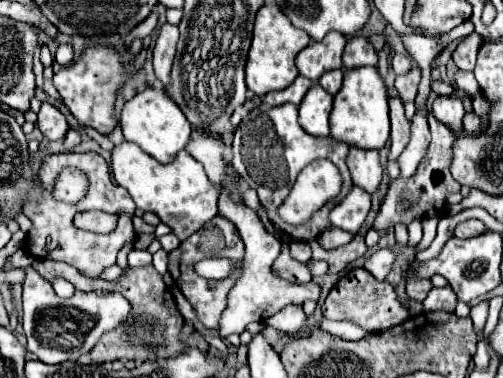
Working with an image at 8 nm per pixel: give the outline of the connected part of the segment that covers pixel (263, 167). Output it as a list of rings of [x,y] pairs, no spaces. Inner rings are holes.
[[[285,103],[285,105],[279,105],[279,107],[257,107],[253,109],[237,127],[235,131],[235,139],[233,139],[233,159],[231,159],[231,165],[233,169],[239,173],[239,177],[243,181],[247,181],[247,185],[251,189],[257,191],[259,195],[259,201],[261,205],[267,209],[267,215],[269,219],[275,223],[275,227],[283,229],[285,233],[289,233],[291,237],[295,237],[297,241],[309,241],[311,237],[317,237],[325,227],[329,227],[329,221],[327,221],[327,213],[331,211],[331,207],[335,203],[339,203],[343,199],[343,195],[349,191],[349,187],[353,185],[351,183],[351,175],[349,175],[349,169],[345,165],[345,157],[347,157],[347,143],[341,143],[337,141],[335,137],[325,137],[325,139],[317,139],[313,135],[309,135],[297,121],[297,105],[293,103]],[[313,159],[329,159],[341,173],[343,177],[343,189],[339,193],[337,199],[333,199],[331,203],[327,203],[325,207],[321,207],[317,213],[313,213],[305,223],[301,225],[291,225],[291,223],[285,223],[277,209],[279,205],[287,199],[299,171],[311,163]]]

